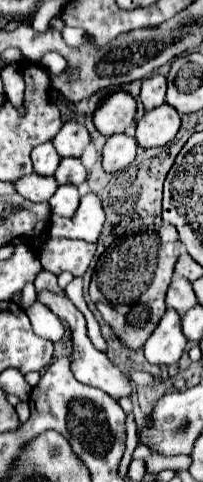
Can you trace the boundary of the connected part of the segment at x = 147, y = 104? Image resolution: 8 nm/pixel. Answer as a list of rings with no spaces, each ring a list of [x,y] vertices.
[[[154,73],[142,81],[142,91],[140,91],[140,101],[146,111],[158,107],[164,103],[166,95],[166,77]]]

